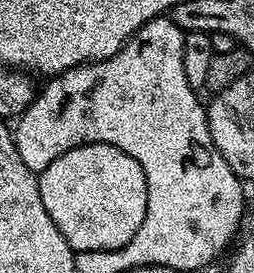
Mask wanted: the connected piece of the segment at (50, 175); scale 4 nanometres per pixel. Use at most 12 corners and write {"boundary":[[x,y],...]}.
{"boundary":[[113,144],[37,176],[75,253],[126,246],[147,211],[143,167]]}

